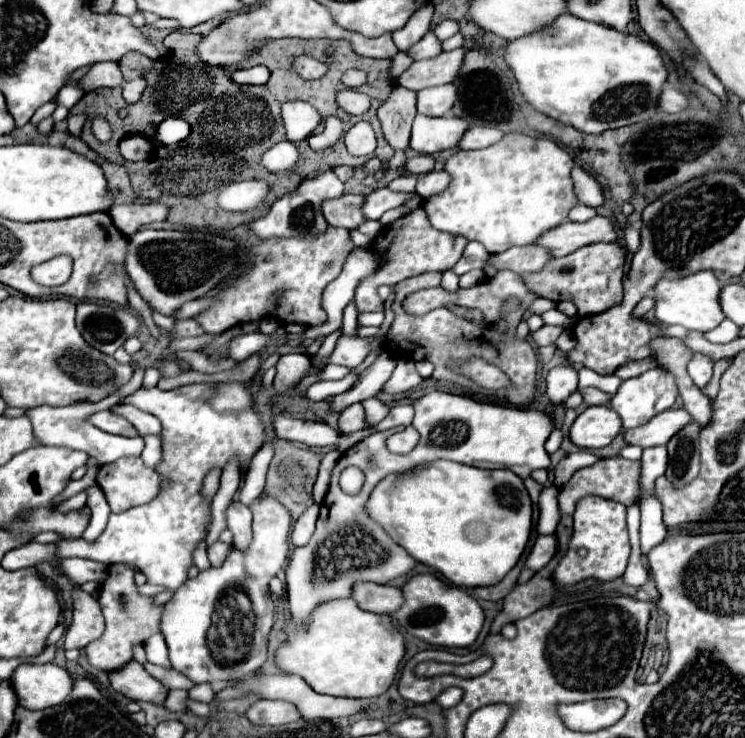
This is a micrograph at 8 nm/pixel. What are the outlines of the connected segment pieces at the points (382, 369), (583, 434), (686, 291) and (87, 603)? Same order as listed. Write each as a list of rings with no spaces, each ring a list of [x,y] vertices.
[[[382,351],[380,357],[376,359],[376,363],[360,373],[360,379],[356,381],[356,385],[350,391],[340,393],[330,401],[330,411],[342,413],[346,407],[350,407],[354,403],[362,403],[370,397],[376,397],[376,393],[382,389],[386,379],[390,379],[394,367],[396,367],[396,359],[388,351]]]
[[[608,405],[588,407],[570,429],[570,441],[582,449],[600,449],[622,431],[622,419]]]
[[[700,271],[672,281],[662,279],[662,283],[654,287],[654,299],[656,299],[654,317],[662,325],[682,325],[690,331],[700,331],[700,333],[712,331],[726,319],[720,307],[720,289],[722,289],[722,283],[712,271]]]
[[[80,585],[72,589],[72,623],[64,635],[64,649],[84,649],[88,643],[98,639],[104,631],[104,617],[98,599]]]

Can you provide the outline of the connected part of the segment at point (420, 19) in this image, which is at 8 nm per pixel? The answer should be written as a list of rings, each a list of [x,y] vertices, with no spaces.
[[[426,3],[408,19],[408,23],[402,29],[392,33],[394,35],[394,43],[396,43],[396,47],[400,51],[408,51],[408,47],[418,43],[430,31],[432,13],[434,13],[434,5]]]

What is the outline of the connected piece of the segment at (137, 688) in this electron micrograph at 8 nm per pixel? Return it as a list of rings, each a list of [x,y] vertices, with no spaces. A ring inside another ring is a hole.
[[[138,661],[128,663],[126,667],[122,667],[122,671],[114,671],[114,675],[110,675],[110,681],[112,681],[114,691],[118,691],[134,701],[164,705],[164,701],[170,693]]]

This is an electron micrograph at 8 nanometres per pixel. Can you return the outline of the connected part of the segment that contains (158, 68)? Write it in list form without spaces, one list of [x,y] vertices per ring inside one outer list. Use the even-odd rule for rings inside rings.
[[[174,31],[166,37],[168,53],[162,55],[160,59],[150,59],[142,53],[128,53],[120,59],[120,69],[122,69],[124,79],[136,79],[142,75],[144,67],[150,69],[150,73],[146,75],[144,95],[138,103],[126,105],[122,101],[120,89],[96,89],[96,91],[86,93],[70,109],[70,113],[102,115],[112,123],[114,137],[108,143],[96,141],[96,137],[90,131],[90,125],[92,125],[90,121],[86,121],[86,125],[82,129],[82,141],[88,143],[90,149],[100,153],[102,157],[116,161],[116,163],[120,163],[118,143],[122,141],[122,137],[142,135],[142,137],[152,141],[152,123],[158,127],[158,123],[166,117],[184,117],[190,123],[190,127],[192,127],[190,137],[178,145],[160,145],[160,149],[158,149],[162,155],[160,159],[156,159],[156,155],[154,155],[154,159],[150,157],[150,161],[146,159],[142,163],[130,163],[130,165],[122,163],[130,169],[130,177],[132,177],[132,183],[136,185],[138,197],[160,201],[160,203],[170,207],[170,215],[168,215],[170,223],[182,225],[182,227],[196,227],[196,229],[204,227],[204,211],[218,209],[216,199],[218,199],[220,187],[234,183],[234,181],[264,179],[272,187],[272,193],[270,193],[272,201],[276,201],[282,195],[296,191],[304,179],[318,177],[320,173],[334,169],[336,165],[350,165],[350,167],[362,165],[360,157],[352,157],[346,151],[344,137],[340,137],[340,141],[336,141],[334,147],[328,147],[322,151],[310,149],[308,141],[298,141],[296,143],[298,151],[300,151],[298,167],[294,171],[282,173],[282,175],[268,173],[260,165],[260,157],[270,145],[286,139],[284,123],[280,117],[280,107],[286,101],[300,99],[300,101],[314,105],[318,111],[324,111],[326,115],[336,115],[338,119],[344,121],[344,131],[348,131],[358,121],[372,121],[376,117],[374,111],[388,99],[388,95],[392,93],[392,89],[396,85],[396,81],[388,73],[390,59],[360,57],[354,53],[354,49],[348,41],[330,41],[328,45],[334,47],[334,55],[324,59],[324,63],[328,65],[328,73],[324,77],[320,77],[318,81],[304,81],[292,69],[292,59],[296,55],[310,55],[310,57],[320,59],[320,53],[326,49],[326,45],[322,45],[322,41],[304,41],[304,39],[266,41],[260,47],[260,51],[254,51],[252,59],[254,59],[254,65],[266,65],[270,69],[270,81],[266,85],[236,85],[230,81],[228,69],[208,65],[198,57],[196,47],[198,47],[200,39],[202,37],[194,35],[194,33]],[[348,69],[360,69],[360,71],[368,73],[366,83],[356,87],[356,91],[366,93],[370,97],[372,111],[368,111],[360,117],[346,113],[336,103],[336,93],[348,89],[342,83],[342,75]],[[118,109],[128,109],[128,117],[120,119],[116,113]],[[134,117],[144,117],[144,123],[142,121],[134,123]]]

